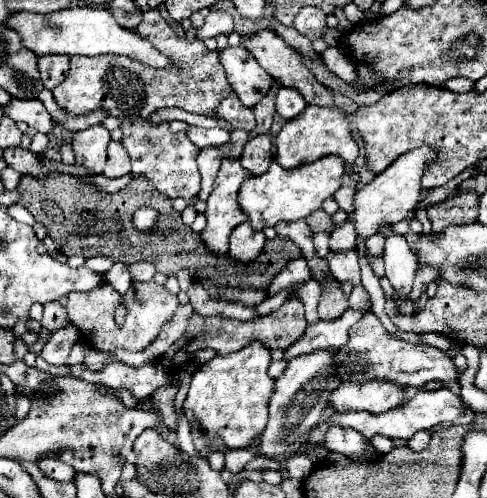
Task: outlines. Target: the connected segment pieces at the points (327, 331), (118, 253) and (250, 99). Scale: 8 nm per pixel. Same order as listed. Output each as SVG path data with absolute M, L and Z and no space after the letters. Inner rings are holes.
M348 308L344 316L338 316L336 320L308 326L304 336L296 344L292 344L292 348L286 350L286 360L314 352L314 350L324 350L330 346L344 346L348 340L348 330L360 322L360 316L364 316L364 312L366 310Z
M40 158L40 164L52 174L36 178L36 176L22 176L18 190L22 192L20 204L30 210L30 214L36 218L36 222L44 224L46 234L56 242L58 250L64 256L104 256L110 258L112 262L122 262L126 266L136 264L136 262L150 262L156 266L158 272L162 274L174 274L178 268L186 268L194 280L204 280L210 278L216 284L230 284L230 286L242 286L242 288L256 288L264 290L274 274L278 274L286 262L292 258L300 258L302 252L296 248L296 244L288 238L276 236L270 244L270 254L260 252L260 256L252 264L240 264L232 260L228 254L224 256L214 256L202 236L188 228L182 222L180 212L172 208L172 200L166 196L160 196L156 188L152 188L150 180L144 180L144 176L136 176L126 188L120 192L108 194L98 190L90 182L82 182L76 176L70 174L60 174L58 162L50 158ZM150 206L158 212L156 220L156 230L152 232L140 232L134 228L132 216L138 208Z
M226 46L224 50L218 50L218 54L232 90L238 94L244 106L252 108L268 92L272 76L252 58L244 46Z

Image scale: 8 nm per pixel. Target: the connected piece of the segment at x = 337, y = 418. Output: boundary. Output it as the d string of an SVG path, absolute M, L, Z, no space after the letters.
M448 388L442 390L434 390L434 392L418 392L412 400L408 400L406 404L400 404L396 408L390 408L388 412L382 414L370 414L370 412L334 412L326 422L318 424L316 428L312 428L312 432L308 432L308 440L306 446L314 448L314 446L322 446L324 436L328 432L328 428L332 428L332 424L340 424L350 426L354 430L358 430L360 434L364 434L366 438L374 438L376 434L388 436L388 438L412 438L418 430L432 430L436 428L436 424L440 422L452 422L452 418L456 420L456 412L462 410L462 400L460 396L452 394Z

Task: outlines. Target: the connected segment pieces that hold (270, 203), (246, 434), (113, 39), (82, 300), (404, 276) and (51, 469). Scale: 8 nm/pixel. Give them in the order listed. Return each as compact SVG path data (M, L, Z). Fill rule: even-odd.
M334 154L322 156L314 162L300 164L290 170L284 170L276 160L272 160L268 172L244 180L238 192L240 208L248 214L254 230L274 226L280 220L300 220L306 218L310 212L318 210L326 198L332 198L334 192L342 186L342 178L344 178L344 160Z
M254 342L254 344L248 344L246 348L242 348L240 352L234 352L228 356L214 356L206 364L202 364L192 374L192 384L190 384L186 402L184 402L184 412L186 412L188 420L192 420L192 416L194 416L196 422L208 432L210 438L218 434L230 450L246 448L254 436L262 434L262 430L266 428L266 422L268 422L268 400L272 398L272 392L274 392L274 380L268 376L270 362L272 362L270 350L264 348L264 344Z
M104 6L98 8L68 8L68 10L58 10L50 12L46 16L32 14L32 12L14 12L6 26L14 28L22 44L32 50L36 56L42 54L80 54L80 56L98 56L98 54L118 54L118 56L128 56L132 60L144 62L150 68L168 68L172 66L172 58L164 56L158 52L152 42L144 36L140 36L136 30L122 28L116 24L112 12L106 12Z
M150 280L134 282L124 295L118 294L108 282L100 284L100 288L92 292L72 292L68 294L66 310L72 324L82 330L84 340L90 342L92 348L100 352L110 352L116 348L142 352L158 338L162 326L174 316L178 306L180 302L174 294Z
M390 224L380 228L380 234L386 240L382 254L382 260L386 264L386 278L392 282L394 290L406 298L410 296L414 274L418 270L416 256L406 238L402 234L396 234Z
M40 460L38 468L40 468L40 472L44 472L44 476L56 478L56 480L74 480L74 476L76 476L76 472L60 460Z

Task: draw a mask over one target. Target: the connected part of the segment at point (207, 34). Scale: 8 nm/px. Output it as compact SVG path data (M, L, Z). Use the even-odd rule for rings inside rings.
M210 10L202 28L198 28L196 38L212 38L216 34L230 34L234 30L234 20L226 10Z

